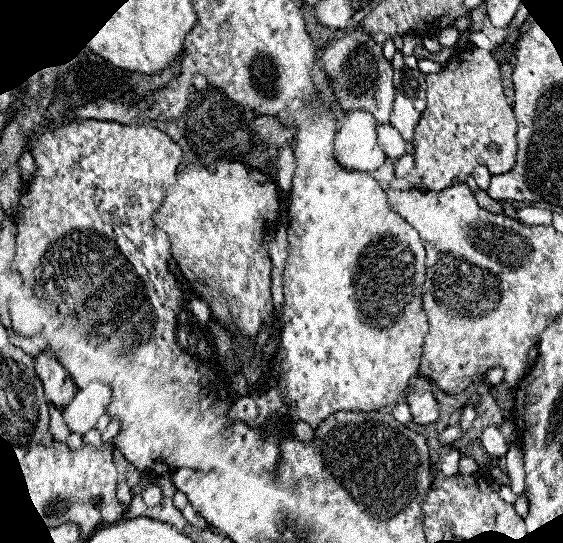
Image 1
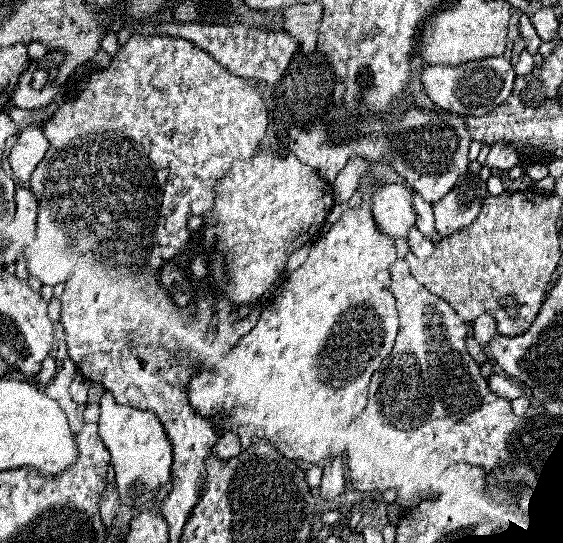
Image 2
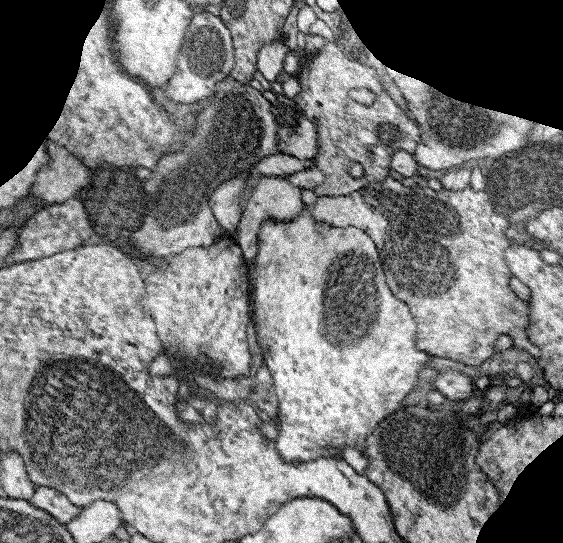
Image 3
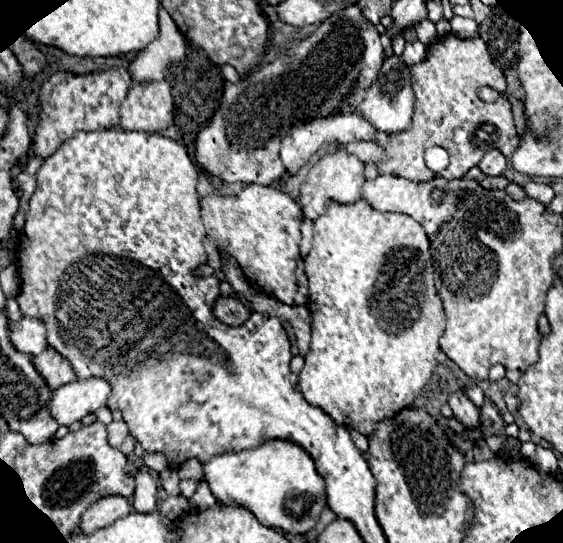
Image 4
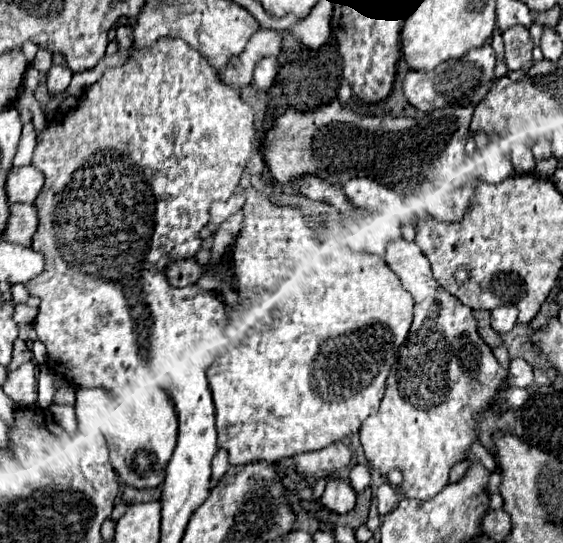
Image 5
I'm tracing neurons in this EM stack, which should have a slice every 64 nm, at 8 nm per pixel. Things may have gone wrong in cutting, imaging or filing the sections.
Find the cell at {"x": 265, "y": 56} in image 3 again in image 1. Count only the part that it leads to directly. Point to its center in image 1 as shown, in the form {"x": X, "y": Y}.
{"x": 411, "y": 41}

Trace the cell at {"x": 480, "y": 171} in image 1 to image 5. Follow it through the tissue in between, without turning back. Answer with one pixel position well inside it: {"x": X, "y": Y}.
{"x": 503, "y": 319}

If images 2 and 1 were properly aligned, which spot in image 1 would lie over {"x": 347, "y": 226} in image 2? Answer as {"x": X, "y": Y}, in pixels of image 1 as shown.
{"x": 311, "y": 199}

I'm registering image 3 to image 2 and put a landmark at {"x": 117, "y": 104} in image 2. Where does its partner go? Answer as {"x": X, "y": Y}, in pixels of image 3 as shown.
{"x": 18, "y": 349}

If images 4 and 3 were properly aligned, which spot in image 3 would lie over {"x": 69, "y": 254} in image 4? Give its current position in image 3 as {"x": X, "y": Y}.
{"x": 27, "y": 373}

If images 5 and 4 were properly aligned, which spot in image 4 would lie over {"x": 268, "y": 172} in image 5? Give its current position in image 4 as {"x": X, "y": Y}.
{"x": 213, "y": 182}

